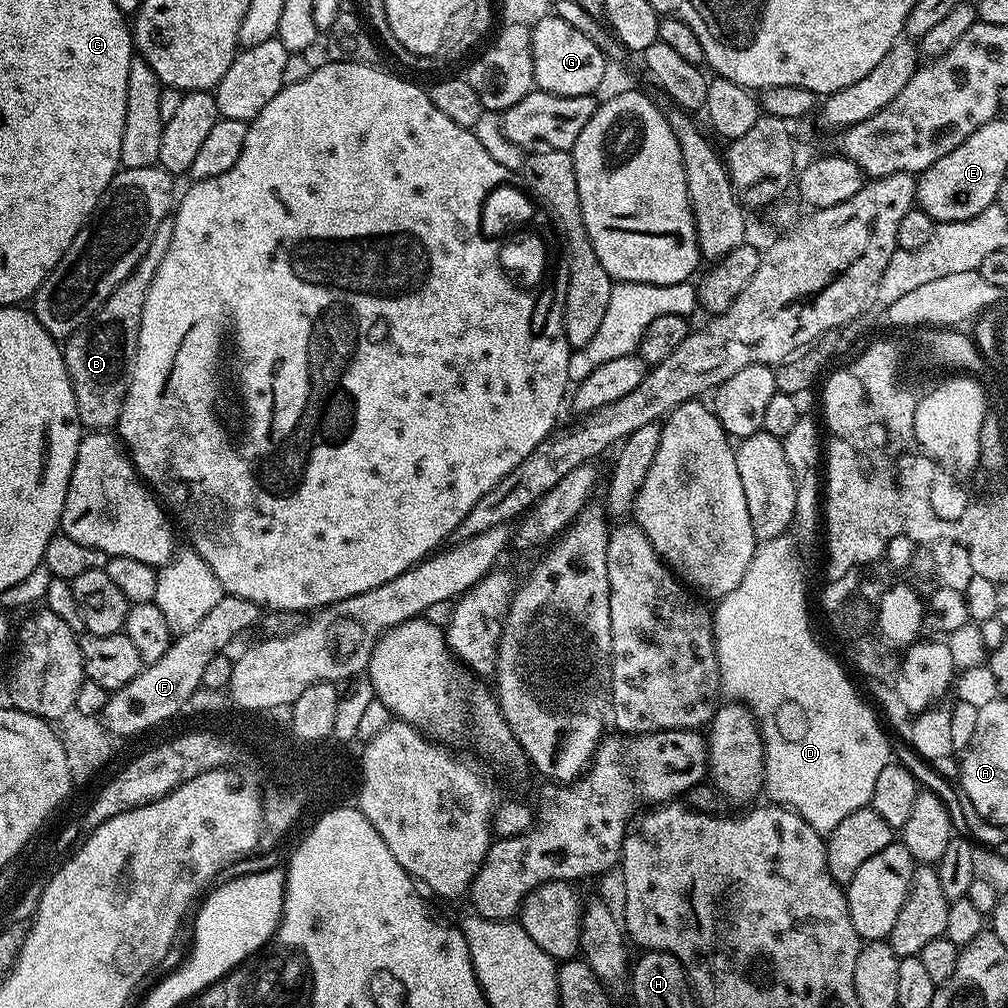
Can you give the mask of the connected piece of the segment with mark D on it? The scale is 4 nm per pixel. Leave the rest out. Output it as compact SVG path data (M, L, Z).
M785 534L778 538L761 540L757 543L754 558L750 558L750 566L746 566L746 574L742 574L742 582L730 590L715 605L712 612L712 636L716 639L716 661L720 667L720 686L723 695L732 702L743 702L752 709L752 715L760 726L760 735L764 737L764 786L763 791L773 805L791 808L792 811L805 820L808 825L821 834L827 834L846 818L846 814L854 814L854 810L867 808L871 805L874 794L874 781L886 766L893 759L893 745L888 742L888 736L880 729L872 708L856 693L850 677L844 673L844 668L816 641L812 633L812 624L808 621L808 596L804 593L804 572L800 569L800 560L796 557L797 541L791 535Z

